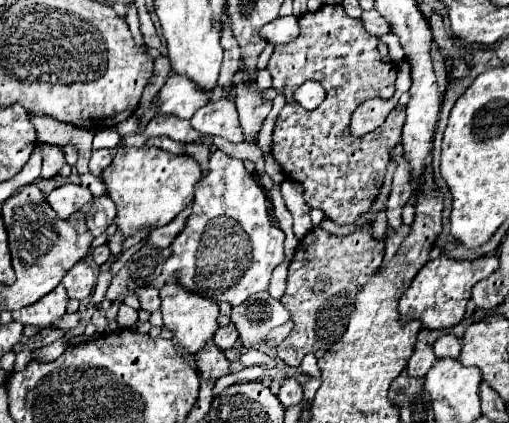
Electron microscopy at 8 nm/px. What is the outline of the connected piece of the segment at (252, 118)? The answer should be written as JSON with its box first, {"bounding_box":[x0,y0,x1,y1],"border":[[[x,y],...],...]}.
{"bounding_box":[235,84,271,142],"border":[[[243,84],[237,86],[237,98],[235,98],[239,118],[241,118],[241,130],[245,134],[247,142],[257,142],[257,134],[263,126],[263,120],[271,112],[269,100],[263,100],[259,96],[257,88],[245,88]]]}

